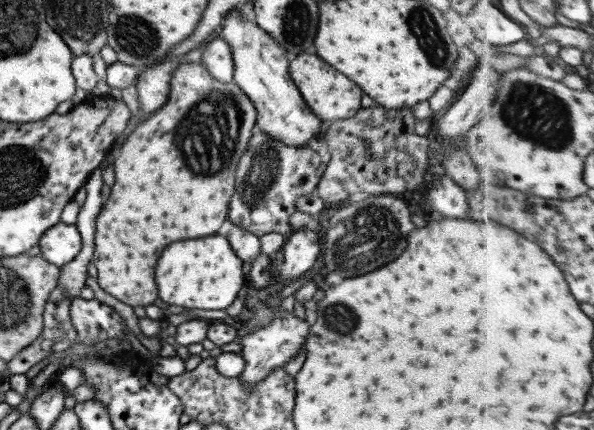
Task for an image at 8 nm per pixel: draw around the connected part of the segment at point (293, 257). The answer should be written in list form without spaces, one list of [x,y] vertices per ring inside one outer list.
[[[302,227],[287,235],[282,245],[282,265],[274,280],[294,279],[312,268],[318,256],[317,230]]]

